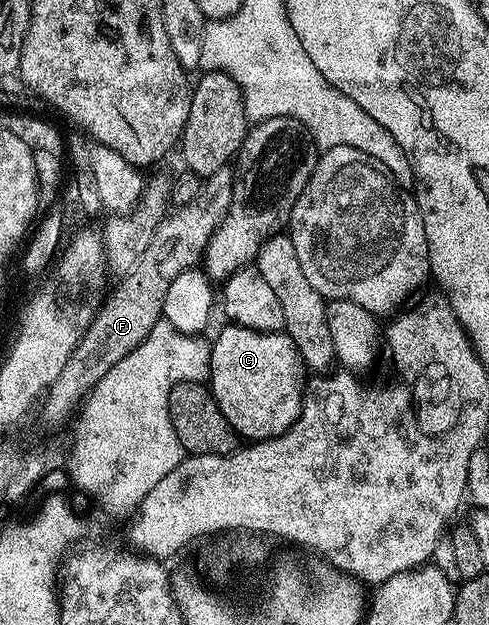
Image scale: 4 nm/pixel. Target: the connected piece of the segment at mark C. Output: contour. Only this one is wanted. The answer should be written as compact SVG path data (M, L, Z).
M225 324L209 348L207 385L219 412L242 439L278 438L295 424L305 395L307 367L301 353L284 332L260 334L257 330Z

